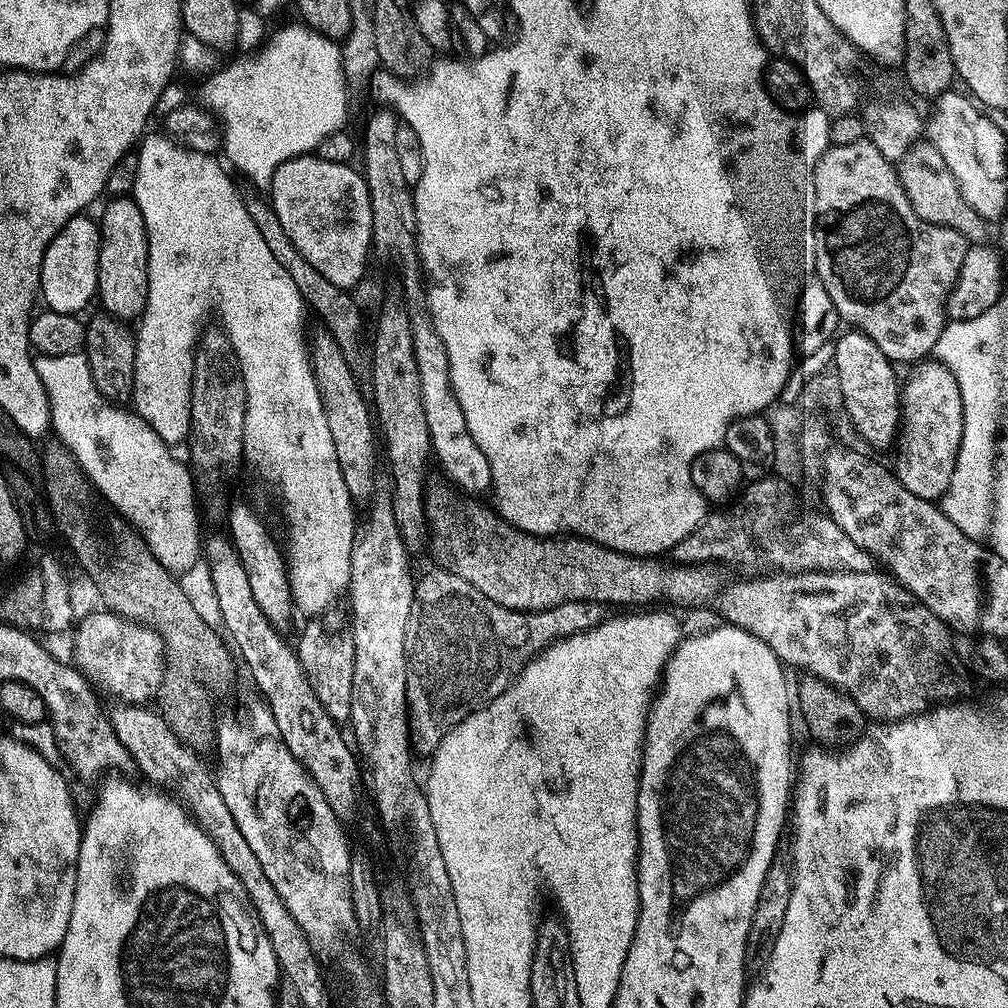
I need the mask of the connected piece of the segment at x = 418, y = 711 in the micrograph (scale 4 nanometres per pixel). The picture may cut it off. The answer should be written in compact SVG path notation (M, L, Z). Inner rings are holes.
M433 567L432 572L428 572L424 577L415 581L416 589L414 590L414 598L410 606L410 618L406 622L406 702L408 703L408 731L412 741L412 750L417 757L431 757L436 748L442 742L442 738L446 738L446 734L454 726L458 726L464 721L471 712L477 712L479 708L484 708L494 698L498 698L498 694L502 694L508 688L509 684L515 680L516 675L521 672L525 666L531 662L536 656L541 655L545 648L551 646L556 640L565 640L568 636L573 636L578 632L595 627L601 623L602 612L601 605L591 604L590 602L566 602L562 606L554 606L547 608L544 612L519 612L518 610L510 610L506 606L498 606L498 602L490 602L490 598L486 598L486 594L482 594L482 590L474 590L474 586L470 586L470 582L458 578L458 574L450 574L444 568Z

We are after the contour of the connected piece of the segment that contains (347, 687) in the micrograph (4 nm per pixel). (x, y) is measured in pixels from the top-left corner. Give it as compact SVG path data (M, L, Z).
M308 622L300 632L300 641L295 641L294 651L326 714L337 722L351 721L354 694L354 642L351 635L327 632L320 622Z

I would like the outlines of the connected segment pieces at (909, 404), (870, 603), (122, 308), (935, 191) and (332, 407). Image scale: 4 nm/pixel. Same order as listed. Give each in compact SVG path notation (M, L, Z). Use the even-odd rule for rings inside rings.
M935 358L925 359L911 369L912 373L902 384L902 427L898 433L898 449L894 471L902 486L910 490L910 494L918 494L923 500L939 501L944 491L950 486L950 478L954 474L956 455L962 446L964 430L964 403L960 386L956 381L956 373L951 372L947 365Z
M813 570L810 572L801 572L799 574L772 574L776 576L768 576L765 580L736 580L733 584L728 584L720 593L716 596L716 608L720 611L721 621L727 622L733 628L741 628L754 634L754 638L758 638L762 642L766 642L766 646L770 646L774 650L774 654L780 659L781 663L791 667L796 666L798 668L804 668L800 670L805 670L807 673L810 673L813 676L822 677L828 684L833 684L836 688L842 688L845 693L847 693L860 709L864 711L865 717L872 722L895 722L898 720L904 720L907 716L916 716L919 714L924 714L929 711L937 702L952 702L957 698L963 697L960 696L964 692L964 676L966 677L966 669L964 663L958 658L956 653L956 646L954 643L953 633L950 631L950 628L943 620L940 620L933 612L925 606L920 599L913 594L909 588L905 588L895 576L889 574L887 571L879 570L880 572L860 572L861 570Z
M127 195L109 199L104 213L98 216L100 253L98 254L98 304L105 313L120 321L132 322L144 315L148 301L148 239L142 210Z
M918 142L900 161L898 161L900 185L906 190L906 198L910 198L910 206L914 206L914 214L934 226L946 226L950 230L958 230L970 242L985 239L989 225L980 217L978 210L962 198L962 190L958 190L958 182L954 174L950 174L950 166L946 166L946 158L938 154L931 142Z
M318 330L313 336L311 333L306 347L308 364L312 368L318 394L322 398L326 426L330 426L330 438L334 438L334 454L338 454L338 466L342 466L342 478L346 482L346 490L354 498L366 496L374 480L374 436L376 437L376 434L374 414L366 401L365 391L363 394L360 390L360 384L356 381L351 366L348 365L349 357L327 331Z

